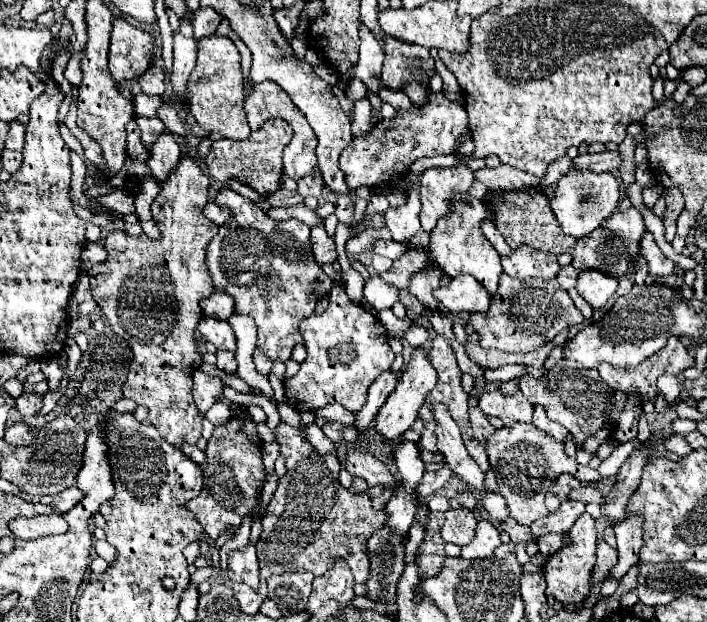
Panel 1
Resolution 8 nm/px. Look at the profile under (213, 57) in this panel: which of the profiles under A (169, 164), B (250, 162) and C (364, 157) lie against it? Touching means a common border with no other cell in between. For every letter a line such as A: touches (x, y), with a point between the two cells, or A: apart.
A: apart
B: touches (239, 140)
C: apart

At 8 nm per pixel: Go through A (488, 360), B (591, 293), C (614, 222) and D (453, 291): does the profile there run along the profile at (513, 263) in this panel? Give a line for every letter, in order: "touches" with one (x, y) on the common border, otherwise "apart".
A: apart
B: apart
C: apart
D: apart

